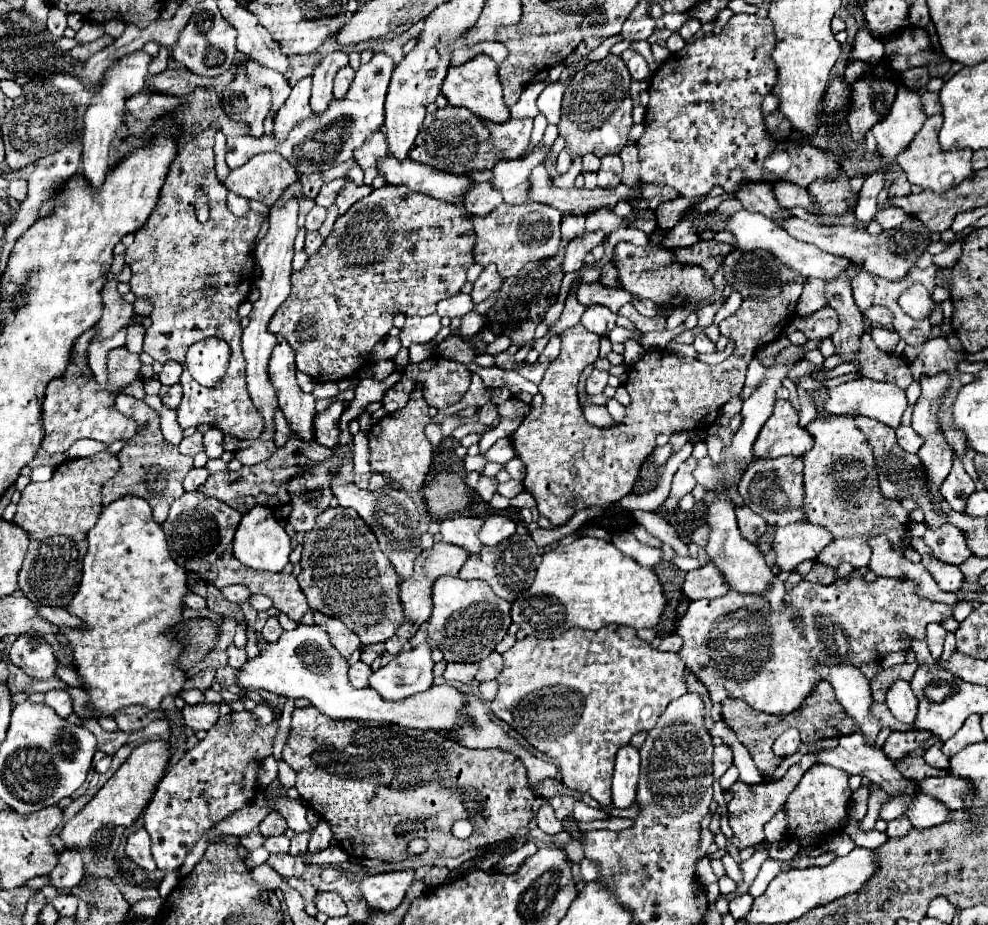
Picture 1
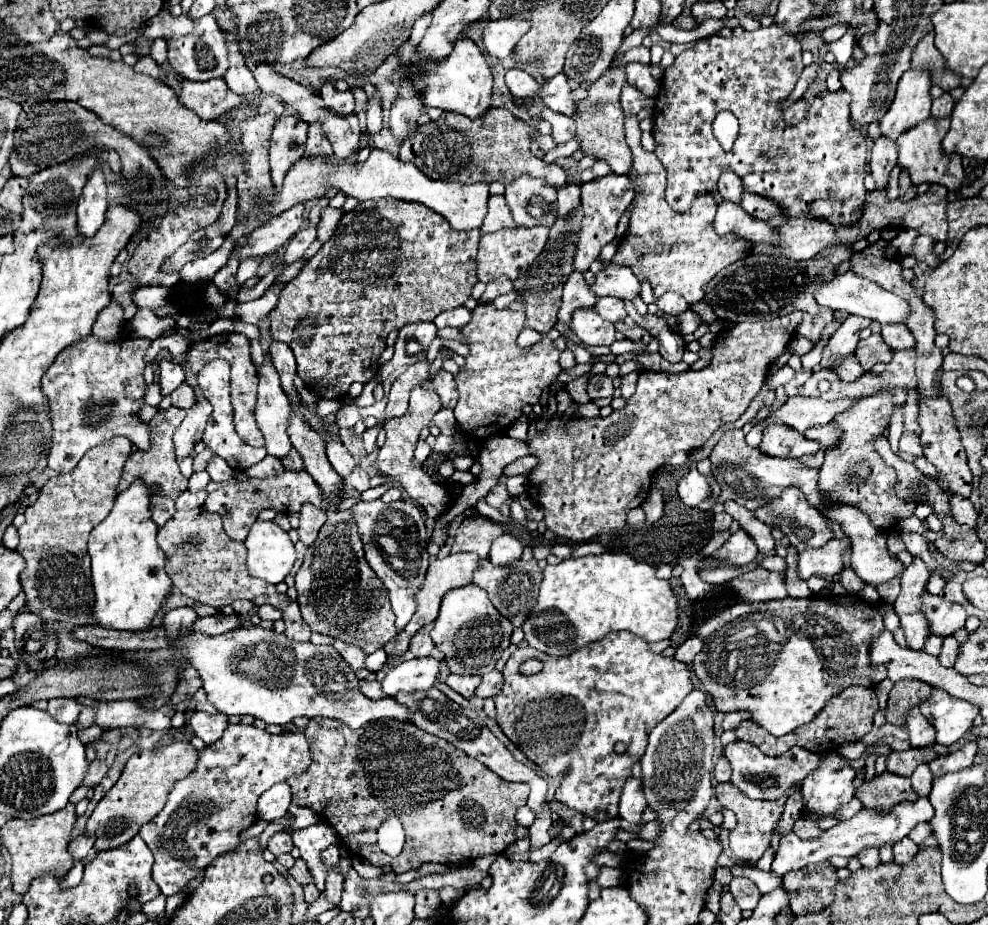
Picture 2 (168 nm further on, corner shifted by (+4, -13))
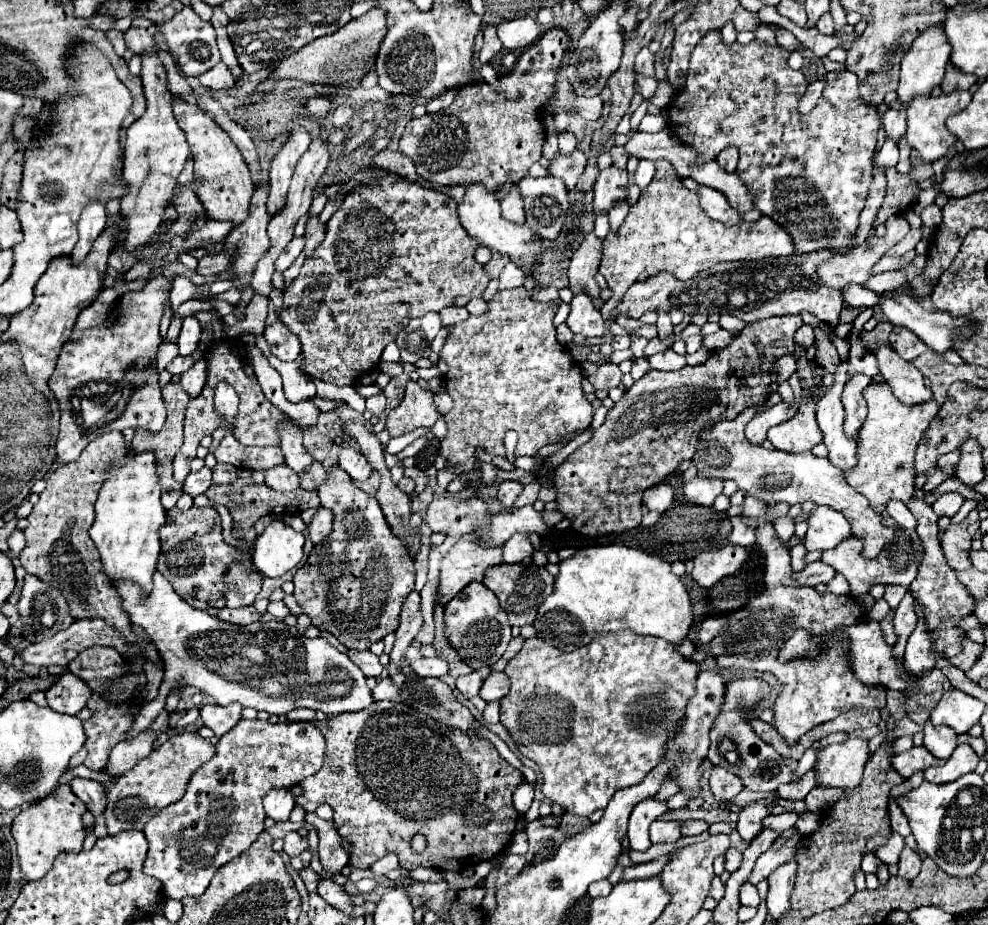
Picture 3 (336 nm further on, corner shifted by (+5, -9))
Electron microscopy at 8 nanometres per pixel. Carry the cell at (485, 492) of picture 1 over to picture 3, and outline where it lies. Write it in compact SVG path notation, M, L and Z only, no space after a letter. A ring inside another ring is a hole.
M505 480L499 484L499 492L497 498L505 504L505 506L513 506L513 502L519 498L519 494L523 492L523 484L521 482L513 482L513 480Z

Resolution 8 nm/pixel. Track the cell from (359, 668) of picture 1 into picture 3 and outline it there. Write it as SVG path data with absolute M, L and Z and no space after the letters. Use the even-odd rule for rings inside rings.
M383 678L383 680L377 682L377 686L373 688L373 698L375 698L375 700L393 700L393 702L401 702L399 688L393 684L391 678Z

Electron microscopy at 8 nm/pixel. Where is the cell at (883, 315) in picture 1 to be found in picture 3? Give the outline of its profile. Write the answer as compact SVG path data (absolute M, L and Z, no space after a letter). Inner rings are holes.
M903 326L893 328L893 332L889 334L889 344L907 362L915 360L923 350L923 346L919 346L919 338L911 330L905 330Z

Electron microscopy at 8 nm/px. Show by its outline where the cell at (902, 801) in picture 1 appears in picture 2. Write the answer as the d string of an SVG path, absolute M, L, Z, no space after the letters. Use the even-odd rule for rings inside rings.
M926 796L914 800L914 802L902 802L896 804L890 812L878 812L872 808L862 808L854 818L840 822L838 826L826 830L818 840L800 840L794 832L780 838L780 848L776 852L776 860L772 862L772 872L784 876L790 870L800 870L808 864L824 862L828 856L856 856L866 846L882 846L882 844L894 844L900 838L904 838L918 822L930 822L934 818L934 808Z

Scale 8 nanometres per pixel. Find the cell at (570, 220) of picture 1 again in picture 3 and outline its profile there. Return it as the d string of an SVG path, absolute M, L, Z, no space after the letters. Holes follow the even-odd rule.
M575 150L569 158L563 158L563 154L559 154L559 158L555 162L551 162L549 174L563 178L567 190L571 190L577 184L579 176L583 174L585 164L587 164L587 156L581 150Z

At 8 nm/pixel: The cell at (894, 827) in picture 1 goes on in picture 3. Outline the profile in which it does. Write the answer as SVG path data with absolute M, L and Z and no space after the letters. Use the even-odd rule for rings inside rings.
M903 848L901 860L899 860L899 876L905 880L913 880L921 870L921 858L915 850Z

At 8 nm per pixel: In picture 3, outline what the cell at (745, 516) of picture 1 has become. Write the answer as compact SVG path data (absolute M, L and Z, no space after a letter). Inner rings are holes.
M733 544L719 550L701 552L695 558L695 568L691 576L699 586L711 588L721 578L737 572L745 560L747 560L747 550L743 546L733 546Z

